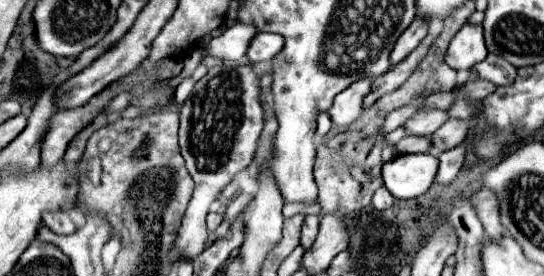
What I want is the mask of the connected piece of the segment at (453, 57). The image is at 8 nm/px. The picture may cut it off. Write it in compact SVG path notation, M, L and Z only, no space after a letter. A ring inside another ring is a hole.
M465 24L451 40L445 54L445 64L453 70L471 70L475 64L487 58L487 48L483 40L483 28L475 24Z

